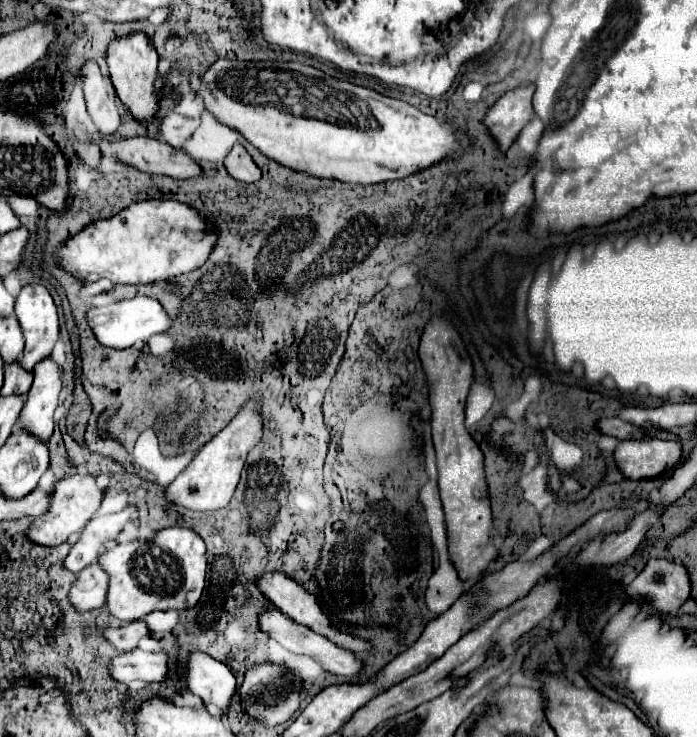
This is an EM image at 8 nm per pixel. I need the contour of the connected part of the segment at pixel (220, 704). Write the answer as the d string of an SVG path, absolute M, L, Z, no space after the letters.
M201 651L187 657L185 679L187 687L199 695L205 705L215 705L219 713L229 707L233 691L237 689L231 669Z

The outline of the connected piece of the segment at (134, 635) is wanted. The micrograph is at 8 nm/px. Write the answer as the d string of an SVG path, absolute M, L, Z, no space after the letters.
M133 621L119 627L107 627L103 629L103 637L115 645L119 651L131 651L137 647L139 639L149 637L149 629L143 621Z

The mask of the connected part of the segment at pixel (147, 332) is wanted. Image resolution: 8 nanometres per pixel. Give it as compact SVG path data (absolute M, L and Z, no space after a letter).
M137 295L133 299L123 299L119 303L87 309L87 323L89 323L95 339L103 347L111 347L111 349L127 349L127 347L135 347L135 345L141 347L147 343L147 339L151 335L165 333L171 327L171 319L167 317L167 313L163 313L163 307L159 305L159 301L155 301L151 297L141 297L141 295Z

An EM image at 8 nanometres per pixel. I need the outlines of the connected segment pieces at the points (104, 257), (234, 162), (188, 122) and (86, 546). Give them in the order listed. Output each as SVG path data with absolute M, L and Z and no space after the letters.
M139 201L123 209L111 219L95 221L81 229L77 235L69 237L57 251L59 265L79 281L99 281L109 279L111 283L151 283L151 281L165 281L167 277L177 277L187 271L199 269L203 261L207 261L207 253L211 253L211 245L215 245L215 235L203 221L199 221L199 213L189 205L179 201Z
M235 143L229 155L225 157L225 169L233 179L243 183L255 183L261 179L261 169L255 165L245 147L239 143Z
M175 111L167 113L163 119L161 119L161 127L159 127L159 135L157 139L159 141L165 141L169 143L171 147L179 149L181 143L191 137L191 133L197 129L197 119L191 119L191 117L183 117Z
M127 507L119 513L91 519L79 533L69 555L63 559L63 567L71 573L79 573L79 569L87 567L91 561L95 561L95 557L99 557L103 545L107 541L115 539L115 535L125 527L125 523L133 517L133 513L135 513L135 509Z

